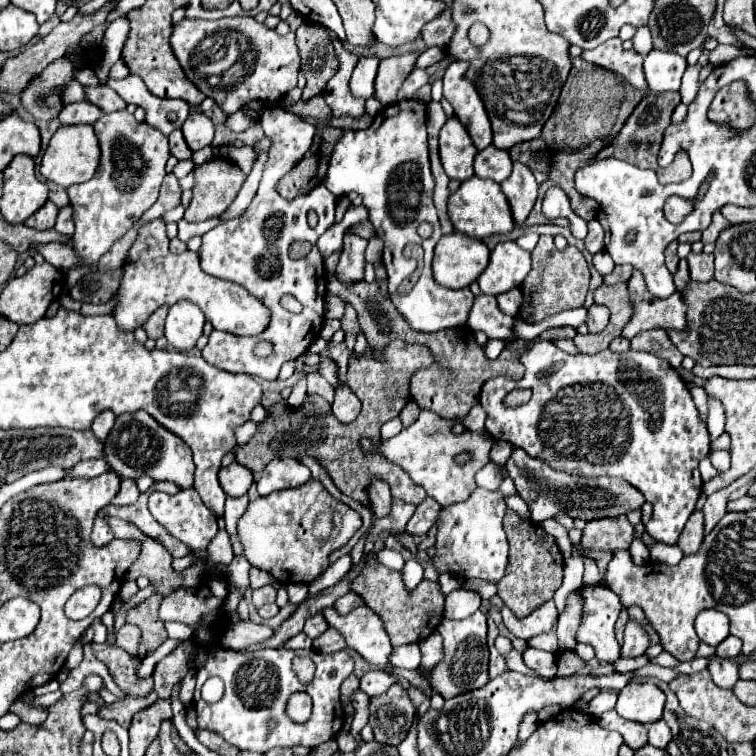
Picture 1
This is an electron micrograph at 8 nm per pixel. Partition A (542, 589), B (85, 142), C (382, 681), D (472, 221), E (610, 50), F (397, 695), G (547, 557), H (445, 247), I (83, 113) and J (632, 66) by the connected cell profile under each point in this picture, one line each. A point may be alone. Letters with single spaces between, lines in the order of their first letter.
A G
B
C
D
E J
F
H
I

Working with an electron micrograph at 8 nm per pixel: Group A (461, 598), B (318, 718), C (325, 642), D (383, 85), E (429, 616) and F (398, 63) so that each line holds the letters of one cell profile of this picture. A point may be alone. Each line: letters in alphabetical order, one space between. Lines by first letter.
A
B
C
D F
E

